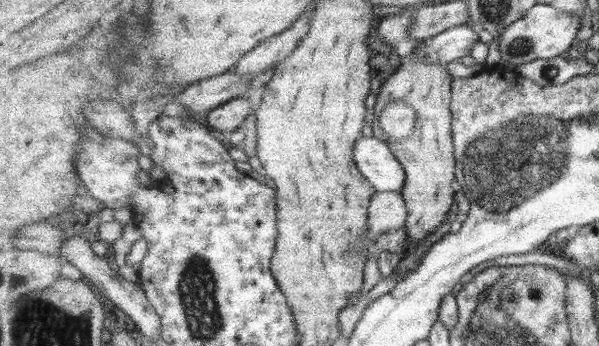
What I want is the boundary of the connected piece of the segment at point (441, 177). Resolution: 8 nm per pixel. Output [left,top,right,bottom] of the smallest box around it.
[376,49,456,245]

